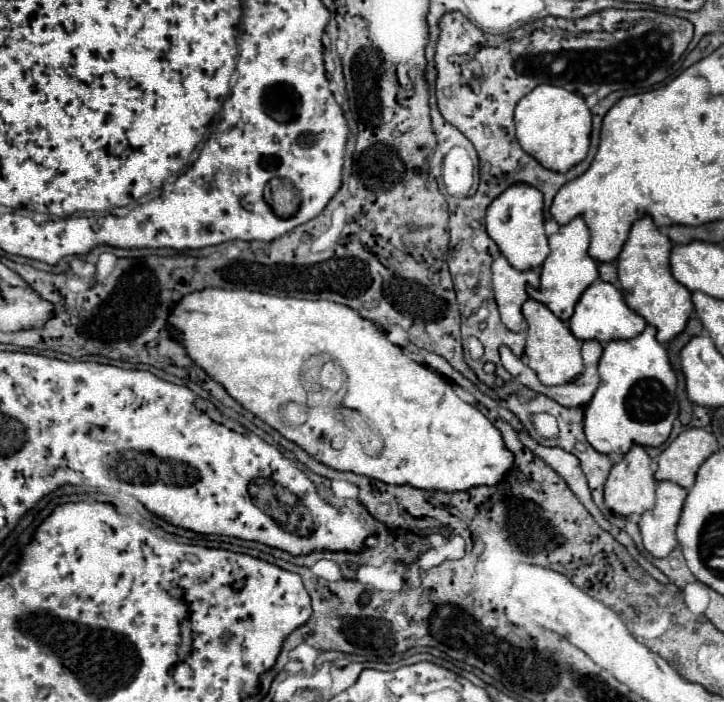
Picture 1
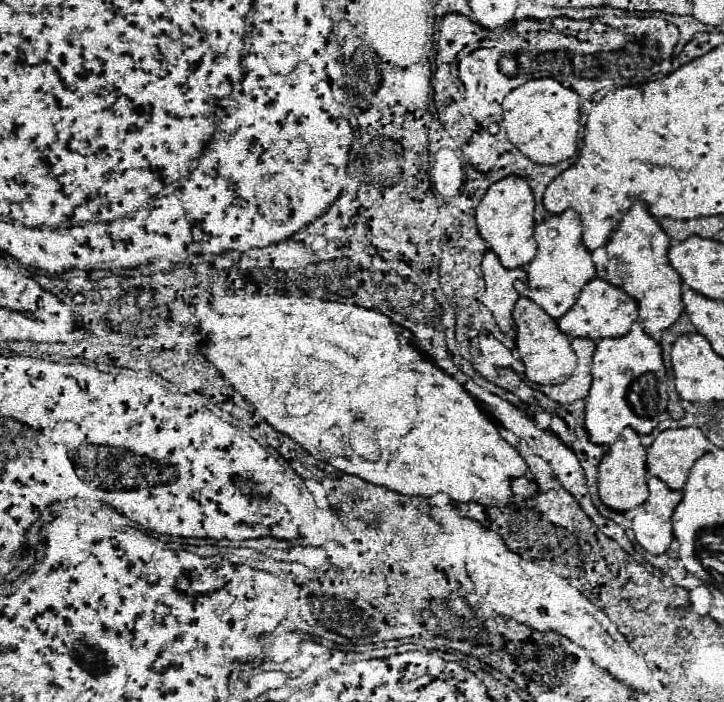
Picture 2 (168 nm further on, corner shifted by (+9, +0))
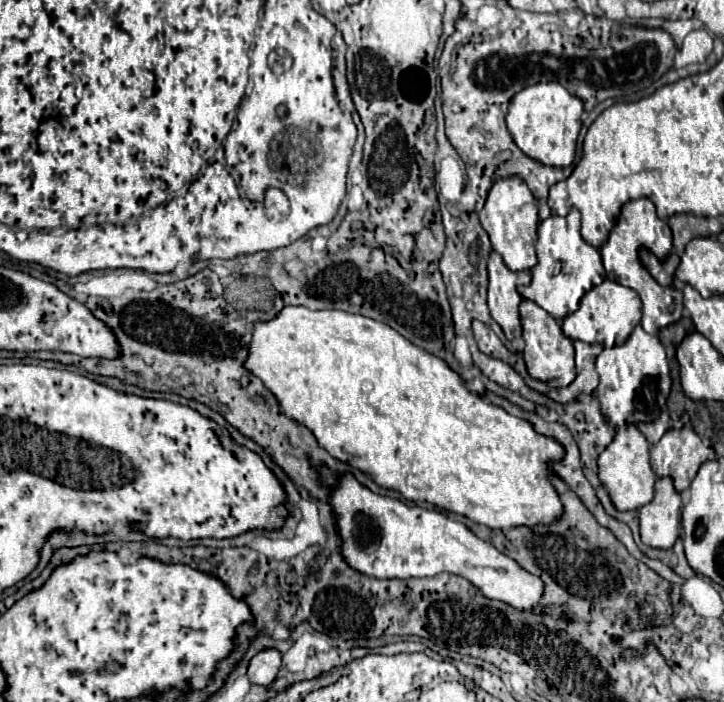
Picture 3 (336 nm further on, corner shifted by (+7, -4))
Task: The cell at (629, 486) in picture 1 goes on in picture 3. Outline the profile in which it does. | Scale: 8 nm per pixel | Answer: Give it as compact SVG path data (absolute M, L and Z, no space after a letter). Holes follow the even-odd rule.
M625 425L617 429L615 439L599 457L599 479L605 485L617 511L635 511L653 499L655 473L649 465L649 443L637 425Z

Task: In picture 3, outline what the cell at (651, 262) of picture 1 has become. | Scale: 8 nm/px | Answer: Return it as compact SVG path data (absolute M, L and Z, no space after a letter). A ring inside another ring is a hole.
M637 199L637 201L629 201L623 205L621 217L617 221L617 225L613 227L613 231L609 233L607 243L601 247L601 259L603 259L603 267L607 273L607 279L613 279L625 287L631 287L639 293L641 301L643 301L643 319L641 319L641 327L647 333L659 333L659 329L675 323L681 319L683 313L683 293L679 287L669 285L663 287L659 285L653 275L649 273L649 269L641 263L639 259L639 251L647 249L651 251L661 263L667 259L667 255L671 253L673 241L671 241L671 229L667 227L665 221L661 221L655 215L655 205L649 199Z

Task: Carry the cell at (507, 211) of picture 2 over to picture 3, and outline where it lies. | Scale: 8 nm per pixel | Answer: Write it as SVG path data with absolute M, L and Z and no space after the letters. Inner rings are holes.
M521 177L499 179L485 201L485 207L479 213L483 229L489 233L493 249L503 257L505 265L511 271L527 271L537 265L535 257L535 237L537 237L537 201Z

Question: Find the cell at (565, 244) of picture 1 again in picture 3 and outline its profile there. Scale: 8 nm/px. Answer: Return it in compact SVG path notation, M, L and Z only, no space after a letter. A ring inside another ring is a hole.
M571 209L569 215L565 217L551 215L549 219L541 221L535 241L539 263L531 269L531 283L527 287L519 287L521 297L537 303L557 321L577 311L581 297L591 287L595 287L605 279L605 269L599 251L583 241L579 229L581 229L581 213L577 209Z

